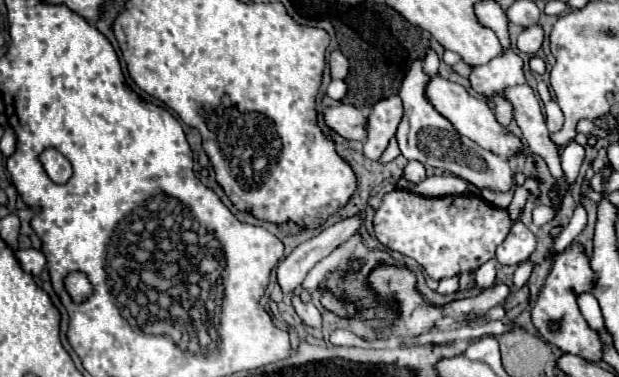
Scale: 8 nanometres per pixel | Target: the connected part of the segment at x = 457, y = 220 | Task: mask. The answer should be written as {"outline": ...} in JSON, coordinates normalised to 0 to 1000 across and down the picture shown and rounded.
{"outline":[[[638,501],[619,517],[603,576],[603,613],[619,655],[670,687],[696,740],[712,745],[771,719],[784,692],[796,687],[803,650],[819,629],[829,592],[819,554],[796,549],[767,512],[696,528]]]}

